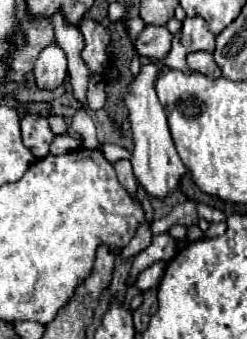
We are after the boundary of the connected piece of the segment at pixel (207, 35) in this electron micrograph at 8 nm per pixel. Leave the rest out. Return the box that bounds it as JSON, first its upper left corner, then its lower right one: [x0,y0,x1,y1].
[164,17,214,73]

